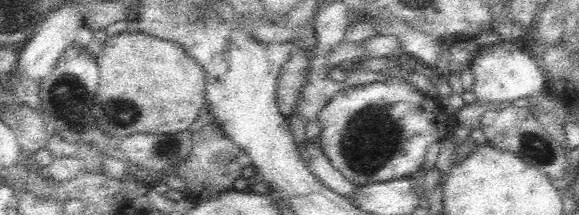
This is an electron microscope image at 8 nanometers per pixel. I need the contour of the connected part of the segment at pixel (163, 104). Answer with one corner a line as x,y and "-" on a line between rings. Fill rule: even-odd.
118,33
106,37
102,53
95,55
100,69
96,105
92,105
92,114
98,120
98,127
111,137
121,140
134,133
174,134
187,130
198,117
200,107
204,105
204,69
198,61
192,61
180,45
172,41
162,41
158,37
148,37
144,33

